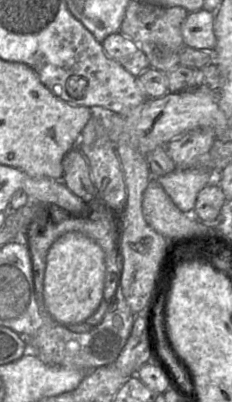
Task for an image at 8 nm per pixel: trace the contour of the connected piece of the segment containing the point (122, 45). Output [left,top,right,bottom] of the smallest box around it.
[101,32,150,77]

